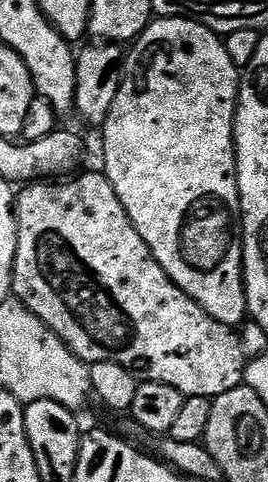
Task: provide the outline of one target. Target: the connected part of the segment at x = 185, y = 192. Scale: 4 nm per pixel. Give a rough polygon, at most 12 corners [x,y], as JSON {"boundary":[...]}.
{"boundary":[[155,17],[100,127],[168,277],[247,321],[240,70]]}

